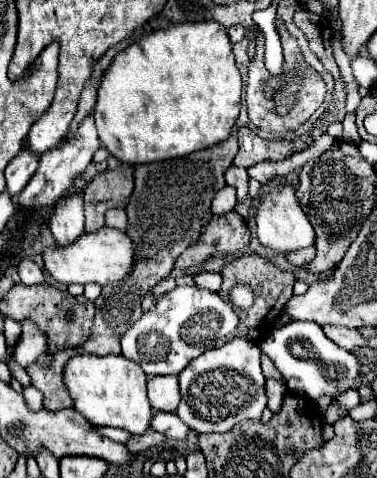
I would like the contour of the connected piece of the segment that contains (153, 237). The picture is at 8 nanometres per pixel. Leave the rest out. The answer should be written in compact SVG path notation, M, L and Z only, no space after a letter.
M233 129L230 137L212 149L196 151L192 155L180 157L180 159L168 159L168 161L158 161L158 163L146 163L138 165L134 171L136 187L130 197L130 215L128 215L128 225L126 233L130 231L130 239L134 243L134 265L132 271L128 273L126 281L118 285L106 285L102 287L100 297L94 301L96 303L96 317L94 317L94 327L92 335L88 337L86 343L82 343L76 349L64 349L58 351L52 357L52 365L30 365L28 375L32 379L32 385L44 393L44 407L48 411L60 411L66 407L72 407L72 399L68 391L62 385L62 369L64 363L76 355L76 353L90 353L90 355L110 355L110 353L120 353L120 339L126 329L142 317L140 311L140 301L150 289L166 279L170 271L174 269L174 261L186 247L190 247L198 237L202 235L204 225L212 217L210 213L210 201L220 191L224 183L224 173L232 165L232 161L239 149L238 129Z

